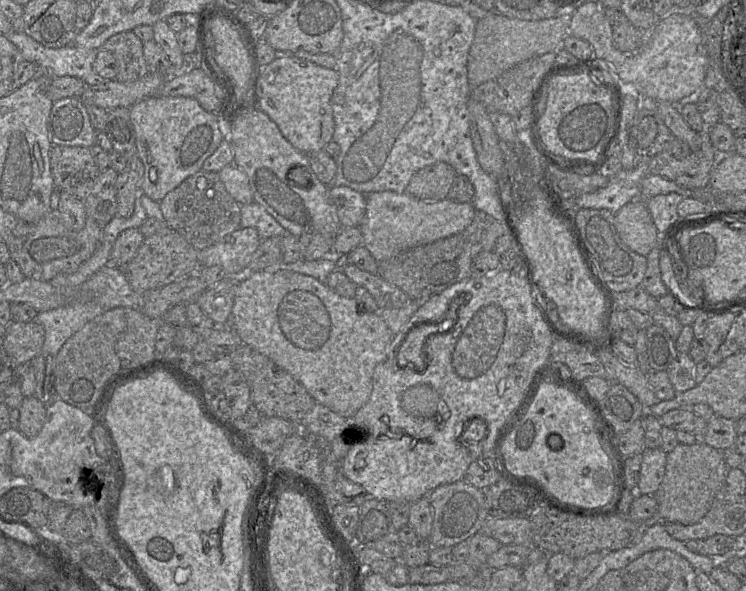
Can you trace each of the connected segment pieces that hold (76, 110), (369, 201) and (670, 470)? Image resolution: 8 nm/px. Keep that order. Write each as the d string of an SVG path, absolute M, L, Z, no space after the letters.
M80 97L62 98L53 103L48 119L48 136L53 145L90 148L96 144L96 132Z
M390 190L371 192L365 194L365 197L366 211L359 225L362 233L362 246L371 253L377 263L388 260L411 248L462 232L472 222L476 211L472 203L458 203L448 197L442 200L422 200L407 192Z
M701 440L692 445L678 443L666 455L665 474L654 494L657 502L656 519L685 525L698 522L709 510L729 469L721 450L711 447Z

